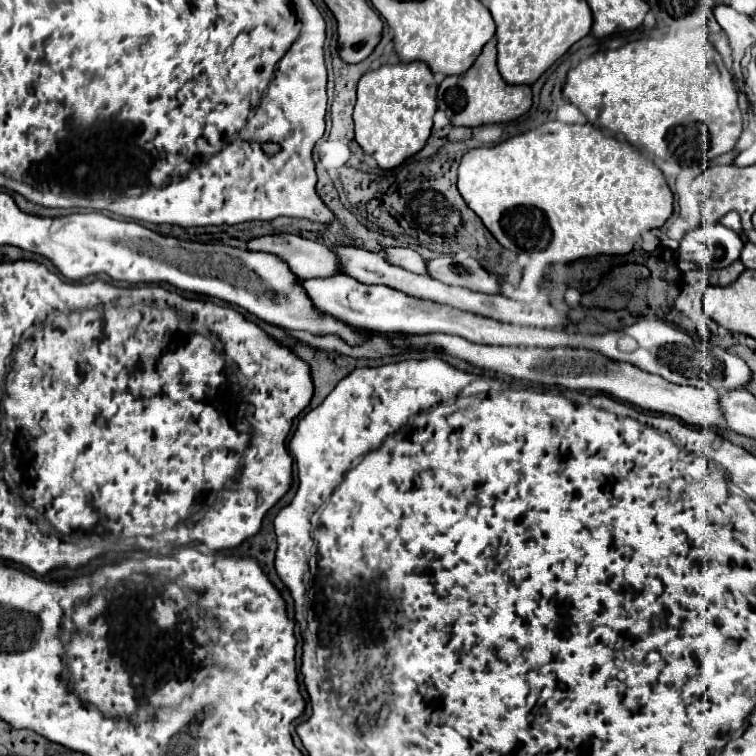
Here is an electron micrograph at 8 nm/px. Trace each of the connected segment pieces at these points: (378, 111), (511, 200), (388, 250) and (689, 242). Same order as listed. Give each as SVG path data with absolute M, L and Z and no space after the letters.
M422 61L382 65L376 71L364 73L362 79L358 81L358 101L354 107L356 143L376 159L380 169L396 169L426 145L434 113L436 113L436 83L428 65L424 65Z
M572 103L558 109L558 119L564 123L548 121L540 129L510 137L500 145L468 151L458 167L460 195L496 241L514 253L552 247L552 263L570 263L590 255L630 253L644 231L662 227L672 215L672 191L662 171L632 145L606 137L604 127L588 123Z
M384 247L384 253L390 265L398 265L416 275L428 275L428 263L420 253L406 247Z
M702 223L698 229L692 229L682 237L680 247L678 247L678 259L694 261L694 263L700 263L710 269L722 269L740 257L742 247L744 247L744 243L742 243L740 235L734 233L732 229L728 229L720 223Z

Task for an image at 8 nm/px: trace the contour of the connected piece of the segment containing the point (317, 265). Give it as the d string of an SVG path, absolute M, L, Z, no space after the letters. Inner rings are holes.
M266 235L248 243L250 251L266 251L278 255L300 279L342 275L340 255L330 247L296 237L296 235Z

